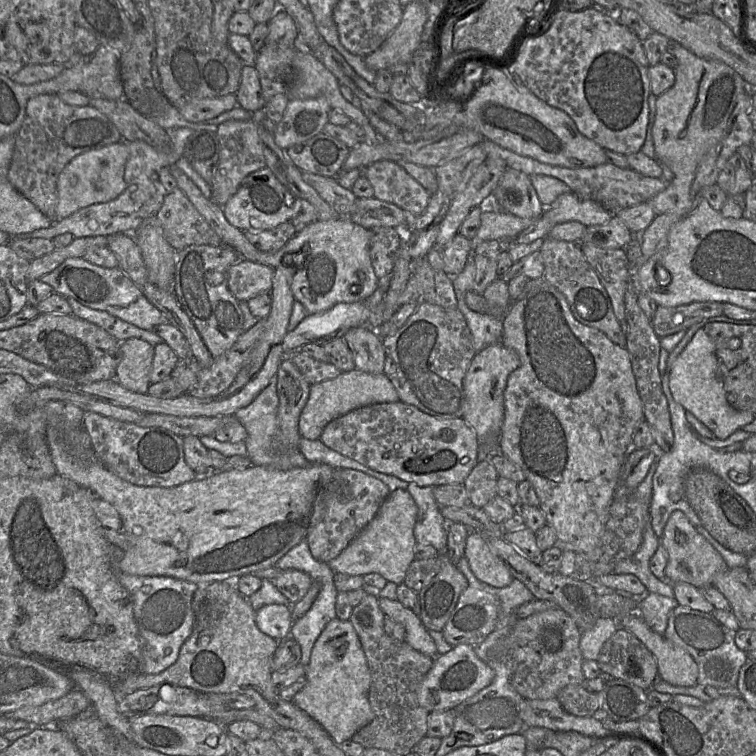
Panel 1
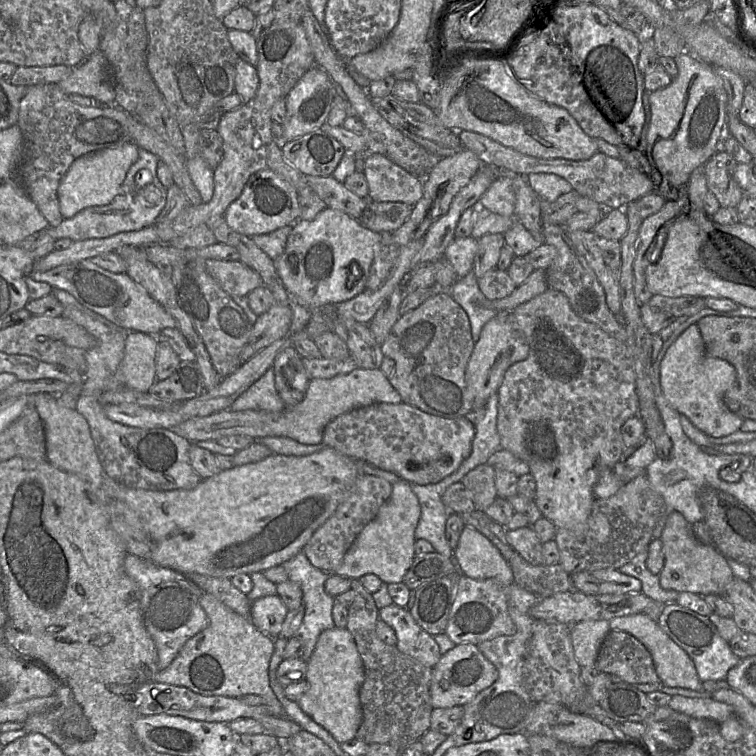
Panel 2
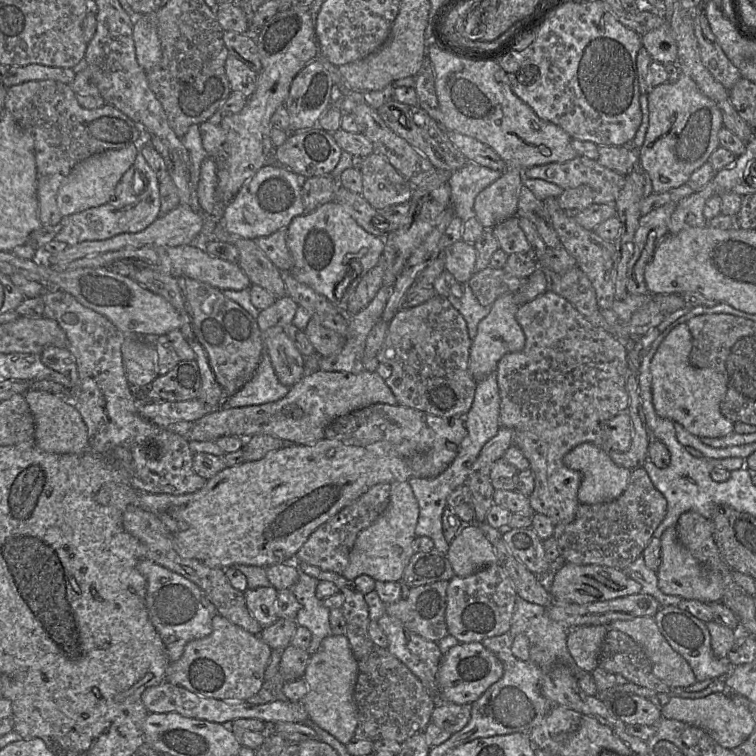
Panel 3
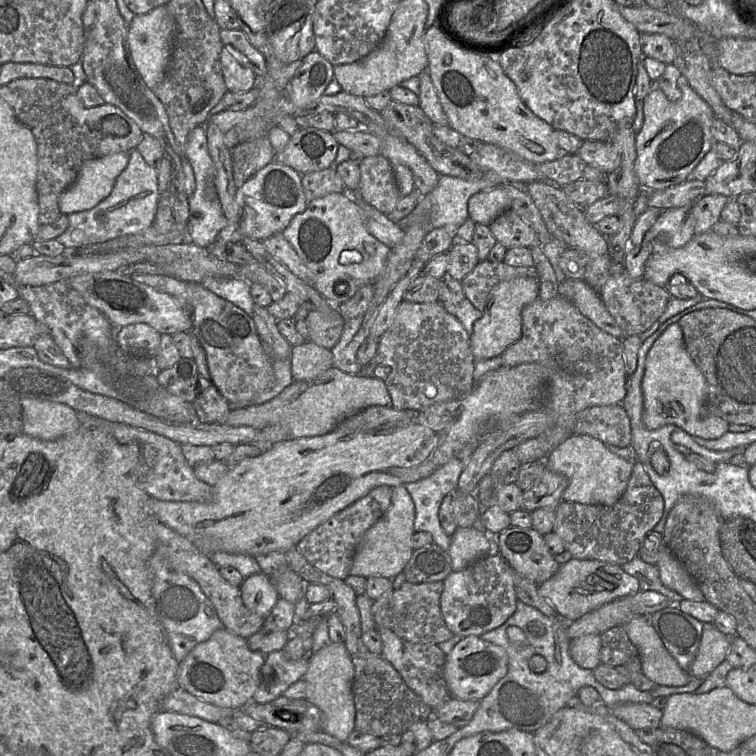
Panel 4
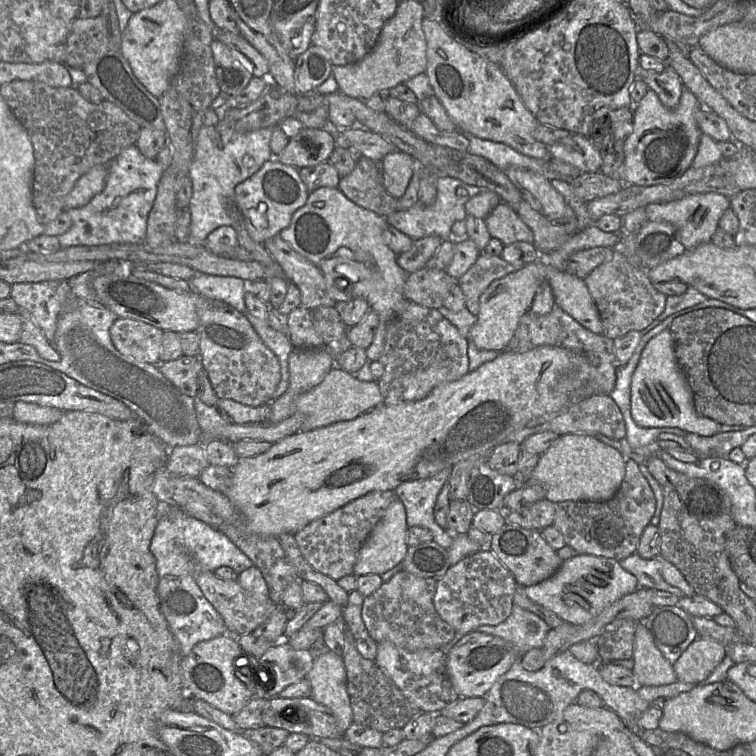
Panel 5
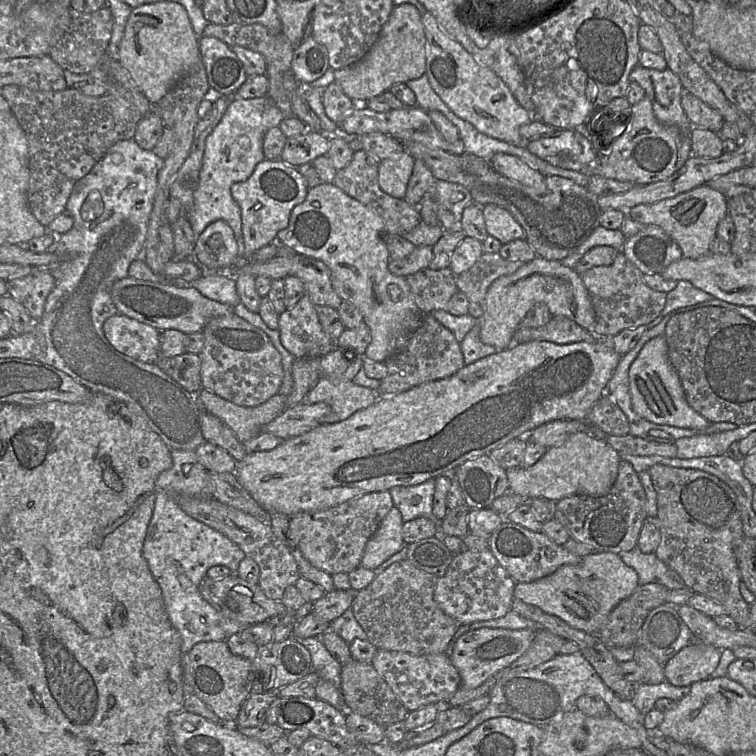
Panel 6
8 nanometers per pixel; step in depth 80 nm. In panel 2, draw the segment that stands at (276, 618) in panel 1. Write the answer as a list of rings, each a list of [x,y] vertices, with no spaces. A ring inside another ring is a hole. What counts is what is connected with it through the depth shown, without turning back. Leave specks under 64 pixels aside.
[[[277,595],[258,598],[251,603],[251,621],[263,633],[277,638],[288,609]]]

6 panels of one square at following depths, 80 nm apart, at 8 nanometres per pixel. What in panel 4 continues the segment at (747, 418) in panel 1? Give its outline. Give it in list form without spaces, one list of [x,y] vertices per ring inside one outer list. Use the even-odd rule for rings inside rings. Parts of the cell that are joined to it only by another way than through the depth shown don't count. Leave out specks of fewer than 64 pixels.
[[[674,323],[657,338],[646,358],[642,379],[644,426],[649,430],[673,424],[692,437],[718,439],[728,432],[730,424],[716,416],[702,416],[708,383],[685,347],[683,331]]]

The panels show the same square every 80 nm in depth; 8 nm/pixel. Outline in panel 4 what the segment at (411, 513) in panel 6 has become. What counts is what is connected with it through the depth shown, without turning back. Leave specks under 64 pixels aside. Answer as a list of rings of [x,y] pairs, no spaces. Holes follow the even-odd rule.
[[[466,445],[460,451],[458,451],[447,463],[439,467],[428,477],[415,482],[404,484],[415,505],[414,530],[429,532],[433,537],[433,543],[441,547],[444,551],[448,551],[449,549],[451,536],[448,536],[440,525],[438,517],[439,507],[446,495],[457,490],[457,484],[461,472],[467,465],[476,448],[476,445]]]

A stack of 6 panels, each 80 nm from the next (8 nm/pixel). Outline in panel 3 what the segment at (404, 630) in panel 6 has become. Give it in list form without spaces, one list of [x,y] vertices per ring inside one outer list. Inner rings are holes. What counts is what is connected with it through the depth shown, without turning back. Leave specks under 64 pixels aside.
[[[440,580],[411,587],[407,598],[385,603],[385,613],[400,620],[409,631],[437,642],[449,634],[445,618],[448,584]]]

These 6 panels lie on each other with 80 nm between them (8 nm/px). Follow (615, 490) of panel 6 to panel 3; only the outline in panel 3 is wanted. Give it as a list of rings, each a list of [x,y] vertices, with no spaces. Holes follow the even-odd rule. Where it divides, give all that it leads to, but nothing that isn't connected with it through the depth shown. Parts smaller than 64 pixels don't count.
[[[644,467],[632,470],[625,491],[613,501],[597,504],[580,503],[573,521],[555,525],[553,537],[556,539],[561,556],[567,563],[577,565],[602,565],[624,569],[640,556],[653,537],[654,531],[667,513],[667,500],[653,485]]]

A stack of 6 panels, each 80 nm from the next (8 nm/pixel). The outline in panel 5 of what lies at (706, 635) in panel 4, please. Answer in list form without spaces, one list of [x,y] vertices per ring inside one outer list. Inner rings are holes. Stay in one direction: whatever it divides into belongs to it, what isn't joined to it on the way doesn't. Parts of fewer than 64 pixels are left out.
[[[697,637],[673,664],[677,679],[682,683],[702,683],[722,662],[727,647],[718,641]]]

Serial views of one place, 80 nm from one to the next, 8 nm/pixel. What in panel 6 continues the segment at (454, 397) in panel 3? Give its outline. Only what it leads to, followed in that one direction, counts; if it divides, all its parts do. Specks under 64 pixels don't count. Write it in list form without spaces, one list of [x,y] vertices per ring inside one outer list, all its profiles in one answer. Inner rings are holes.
[[[430,313],[424,315],[421,325],[405,346],[384,362],[387,365],[387,373],[377,389],[379,398],[398,394],[426,382],[450,377],[465,365],[460,343],[454,334]]]

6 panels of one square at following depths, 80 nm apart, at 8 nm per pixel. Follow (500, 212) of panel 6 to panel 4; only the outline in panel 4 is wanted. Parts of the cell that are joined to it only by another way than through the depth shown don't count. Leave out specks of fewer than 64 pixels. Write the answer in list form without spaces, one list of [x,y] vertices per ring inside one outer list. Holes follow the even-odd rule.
[[[511,209],[501,213],[489,228],[496,241],[506,249],[531,248],[539,244],[539,237],[533,228]]]

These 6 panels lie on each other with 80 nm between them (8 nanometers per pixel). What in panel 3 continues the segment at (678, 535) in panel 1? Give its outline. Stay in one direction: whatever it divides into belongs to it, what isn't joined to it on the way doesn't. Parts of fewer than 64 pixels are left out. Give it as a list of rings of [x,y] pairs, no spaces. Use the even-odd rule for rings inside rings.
[[[675,526],[668,527],[661,540],[661,564],[657,571],[658,587],[668,595],[679,596],[686,600],[699,600],[703,603],[719,602],[723,596],[721,575],[708,572],[699,561],[692,556],[677,537]]]

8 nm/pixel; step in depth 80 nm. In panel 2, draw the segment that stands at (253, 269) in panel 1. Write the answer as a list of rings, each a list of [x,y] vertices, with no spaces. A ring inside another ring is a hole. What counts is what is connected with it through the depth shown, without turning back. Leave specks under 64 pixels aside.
[[[208,259],[205,262],[205,268],[230,296],[247,297],[252,290],[263,286],[260,274],[240,260]]]

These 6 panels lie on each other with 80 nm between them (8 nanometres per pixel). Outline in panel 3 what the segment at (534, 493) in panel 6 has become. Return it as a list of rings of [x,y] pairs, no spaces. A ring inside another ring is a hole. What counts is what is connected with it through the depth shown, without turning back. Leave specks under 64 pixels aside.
[[[589,442],[581,443],[563,458],[564,464],[581,474],[578,500],[582,504],[610,502],[618,498],[628,486],[632,471],[613,462],[608,452]]]

